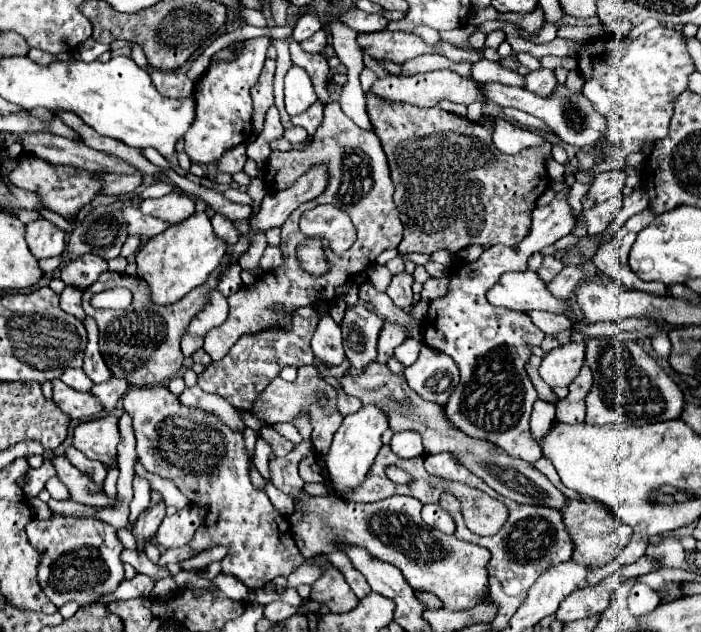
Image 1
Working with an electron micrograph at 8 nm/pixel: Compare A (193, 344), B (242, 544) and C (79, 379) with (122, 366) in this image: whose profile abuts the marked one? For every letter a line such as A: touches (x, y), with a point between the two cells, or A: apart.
A: touches (180, 345)
B: touches (147, 385)
C: apart

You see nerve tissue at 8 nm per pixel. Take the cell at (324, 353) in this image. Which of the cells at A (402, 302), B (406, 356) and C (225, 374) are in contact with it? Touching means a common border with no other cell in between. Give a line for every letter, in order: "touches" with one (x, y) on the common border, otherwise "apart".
A: apart
B: apart
C: touches (314, 331)

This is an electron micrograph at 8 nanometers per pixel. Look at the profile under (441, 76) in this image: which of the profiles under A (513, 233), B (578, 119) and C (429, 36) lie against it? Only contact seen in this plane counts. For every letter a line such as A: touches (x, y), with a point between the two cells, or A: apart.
A: touches (400, 101)
B: touches (483, 92)
C: apart

